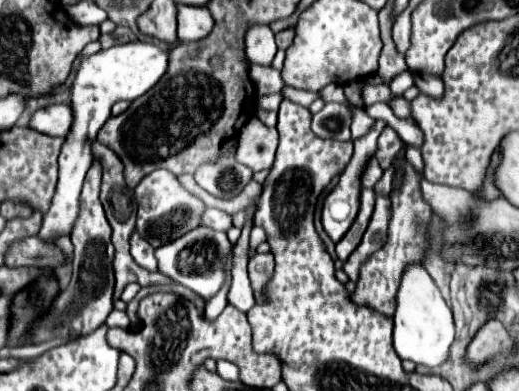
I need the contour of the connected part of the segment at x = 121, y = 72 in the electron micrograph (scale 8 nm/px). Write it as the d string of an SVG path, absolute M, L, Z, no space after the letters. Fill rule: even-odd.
M133 41L125 45L115 45L109 49L101 49L93 55L81 59L75 79L71 83L71 109L73 109L73 123L71 133L67 133L65 143L61 147L61 171L57 191L51 203L51 209L43 215L43 225L39 237L47 243L53 243L57 235L71 233L71 227L79 213L79 193L83 187L83 179L87 169L91 167L91 139L97 137L97 131L105 125L111 117L111 107L117 101L133 101L147 93L167 71L169 53L155 43Z

